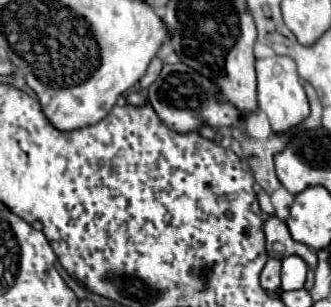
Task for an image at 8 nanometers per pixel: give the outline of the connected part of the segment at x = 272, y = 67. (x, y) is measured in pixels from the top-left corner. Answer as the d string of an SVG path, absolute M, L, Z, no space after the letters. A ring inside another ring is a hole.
M266 57L256 61L256 75L258 75L258 107L268 115L272 131L276 135L282 135L290 131L292 127L300 125L310 115L310 105L304 93L304 87L300 83L300 77L296 73L296 65L290 57Z

